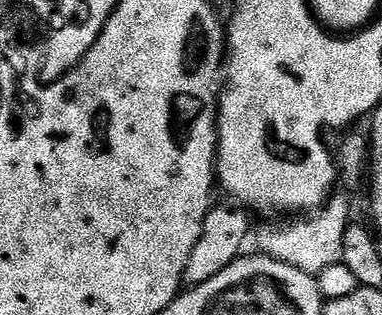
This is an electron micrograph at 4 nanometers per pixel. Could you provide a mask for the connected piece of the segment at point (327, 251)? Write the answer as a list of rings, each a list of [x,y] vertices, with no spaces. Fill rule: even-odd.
[[[340,193],[334,194],[329,202],[320,211],[310,214],[308,217],[297,217],[294,223],[289,223],[286,227],[273,227],[270,231],[265,231],[261,236],[251,237],[245,242],[245,251],[254,255],[269,255],[273,259],[283,261],[295,269],[303,269],[303,273],[319,277],[327,269],[331,269],[335,264],[341,262],[343,257],[343,237],[351,225],[349,219],[349,199]]]

